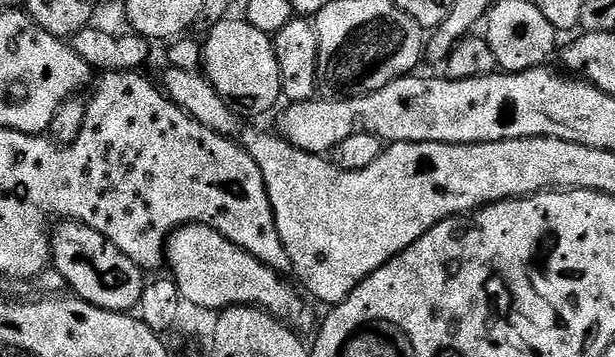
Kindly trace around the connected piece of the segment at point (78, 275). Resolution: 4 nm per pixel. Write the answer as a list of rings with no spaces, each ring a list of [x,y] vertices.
[[[69,219],[55,224],[50,233],[50,256],[53,268],[62,276],[65,288],[81,301],[113,313],[137,310],[147,278],[143,269],[120,247],[113,245],[100,231]]]

